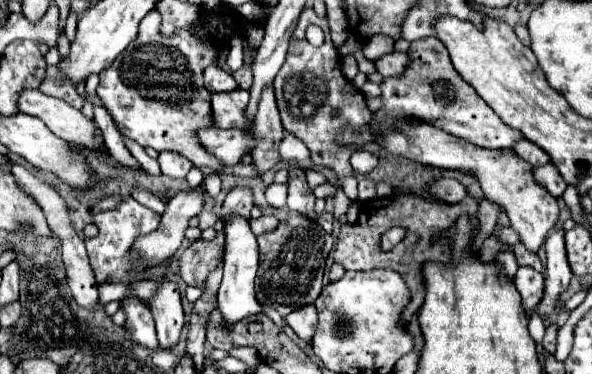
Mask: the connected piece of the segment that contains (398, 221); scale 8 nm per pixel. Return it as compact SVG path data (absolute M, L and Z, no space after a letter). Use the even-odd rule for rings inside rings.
M400 194L400 196L392 196L392 198L374 198L370 202L364 202L360 208L362 208L360 216L354 224L342 224L340 226L340 234L338 234L338 242L336 242L336 250L334 250L334 260L340 262L346 270L392 268L398 274L402 274L402 278L410 290L410 302L402 310L400 322L408 324L410 318L416 314L416 310L420 308L420 302L424 300L424 284L422 284L422 274L420 274L422 264L428 260L444 262L448 258L446 246L442 248L440 242L436 246L432 246L432 236L438 234L440 230L450 228L460 214L474 214L476 216L478 202L468 194L460 204L442 206L442 204L426 202L424 198L418 198L418 196ZM390 226L404 226L406 236L396 248L392 248L390 252L382 252L378 248L376 240Z

